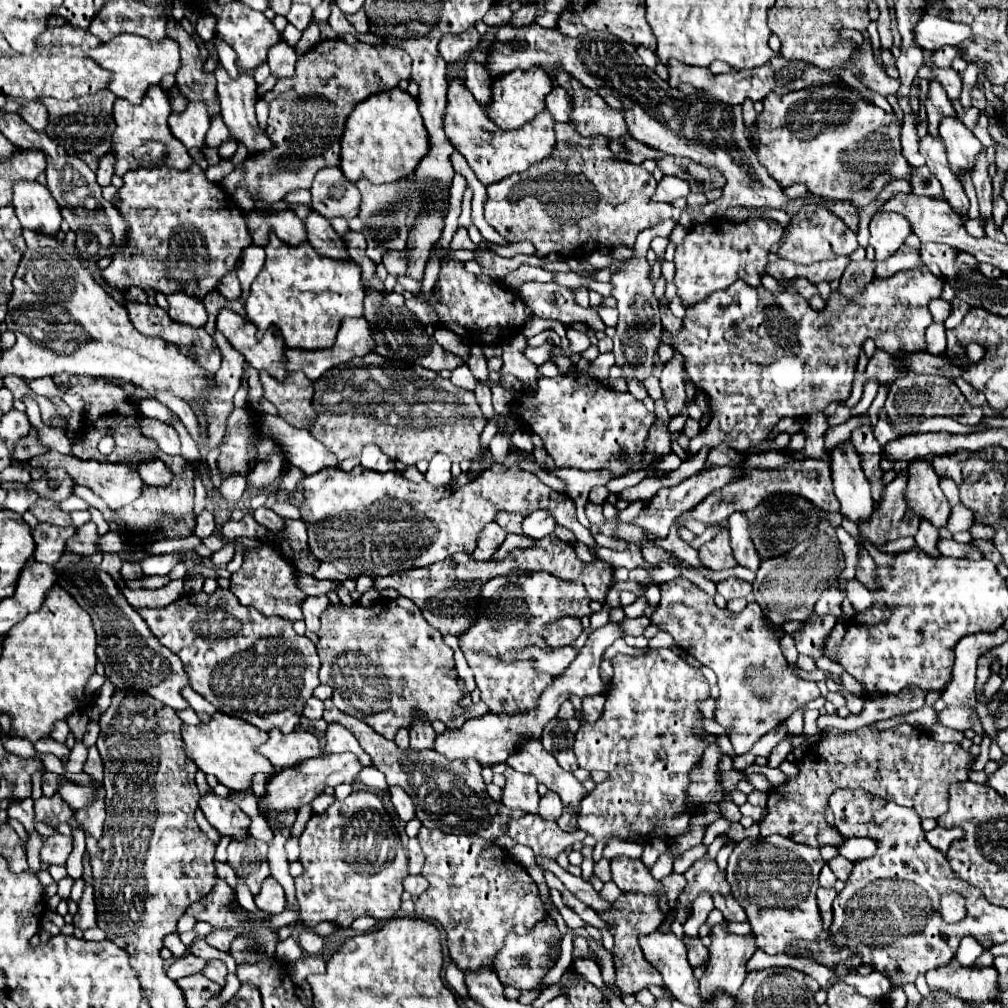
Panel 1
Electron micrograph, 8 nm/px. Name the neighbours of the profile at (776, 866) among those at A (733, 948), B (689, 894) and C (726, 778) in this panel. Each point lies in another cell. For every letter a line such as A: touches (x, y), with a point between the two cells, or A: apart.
A: touches (755, 940)
B: touches (728, 881)
C: apart

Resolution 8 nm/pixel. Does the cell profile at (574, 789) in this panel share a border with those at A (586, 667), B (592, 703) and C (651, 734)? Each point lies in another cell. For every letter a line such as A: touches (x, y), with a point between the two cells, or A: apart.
A: touches (522, 747)
B: apart
C: touches (580, 802)

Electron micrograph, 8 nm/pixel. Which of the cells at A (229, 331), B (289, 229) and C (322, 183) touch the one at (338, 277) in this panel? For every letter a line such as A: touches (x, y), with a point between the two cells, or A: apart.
A: touches (268, 328)
B: touches (285, 241)
C: apart

